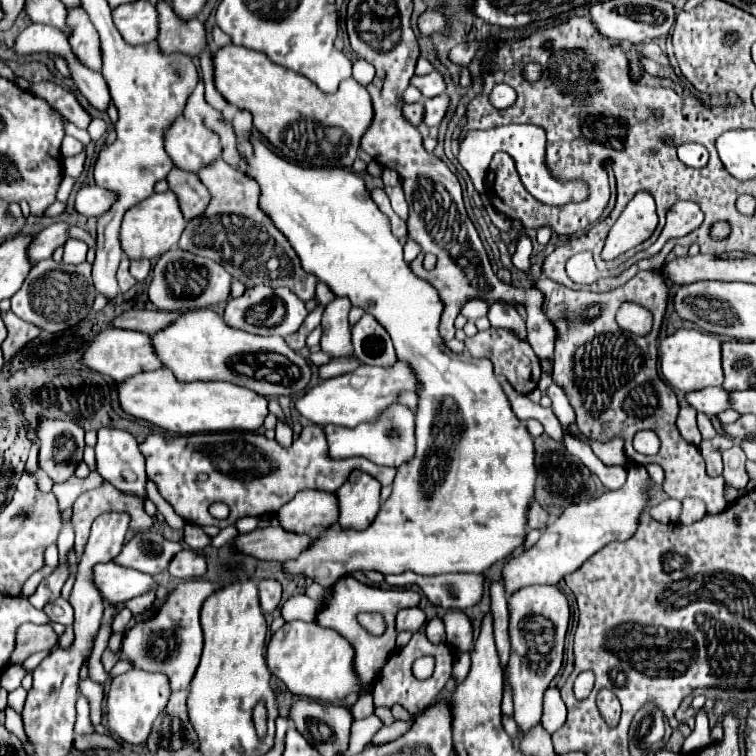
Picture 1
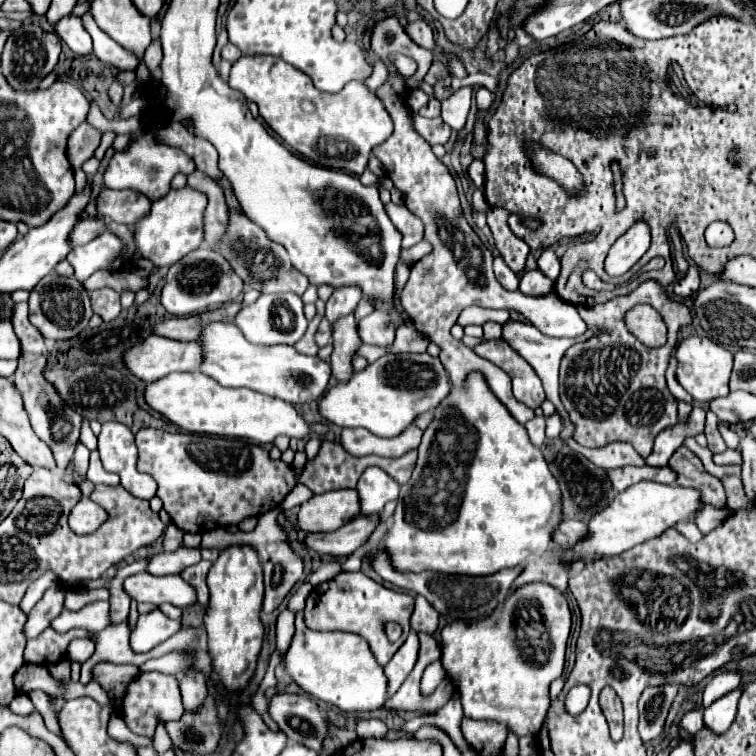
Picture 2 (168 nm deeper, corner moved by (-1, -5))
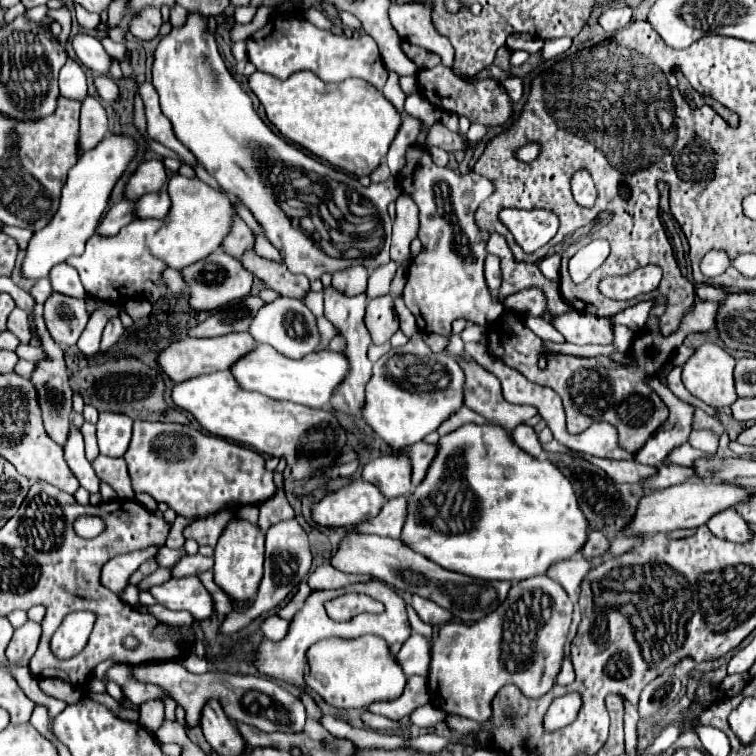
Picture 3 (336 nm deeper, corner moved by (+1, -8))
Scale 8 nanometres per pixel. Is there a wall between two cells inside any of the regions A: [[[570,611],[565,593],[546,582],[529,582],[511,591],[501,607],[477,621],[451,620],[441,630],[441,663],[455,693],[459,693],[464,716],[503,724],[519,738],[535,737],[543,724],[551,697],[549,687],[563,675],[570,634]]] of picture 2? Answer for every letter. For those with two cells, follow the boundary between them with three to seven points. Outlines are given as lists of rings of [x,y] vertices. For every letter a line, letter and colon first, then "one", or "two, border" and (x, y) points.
A: one

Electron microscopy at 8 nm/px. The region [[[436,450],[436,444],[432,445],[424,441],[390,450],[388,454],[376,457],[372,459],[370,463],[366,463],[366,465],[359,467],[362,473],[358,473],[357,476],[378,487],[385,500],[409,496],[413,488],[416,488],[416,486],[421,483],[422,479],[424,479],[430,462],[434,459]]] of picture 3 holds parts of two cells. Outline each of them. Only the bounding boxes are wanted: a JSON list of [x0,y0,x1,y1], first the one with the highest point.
[[389,441,436,488],[357,454,413,500]]

